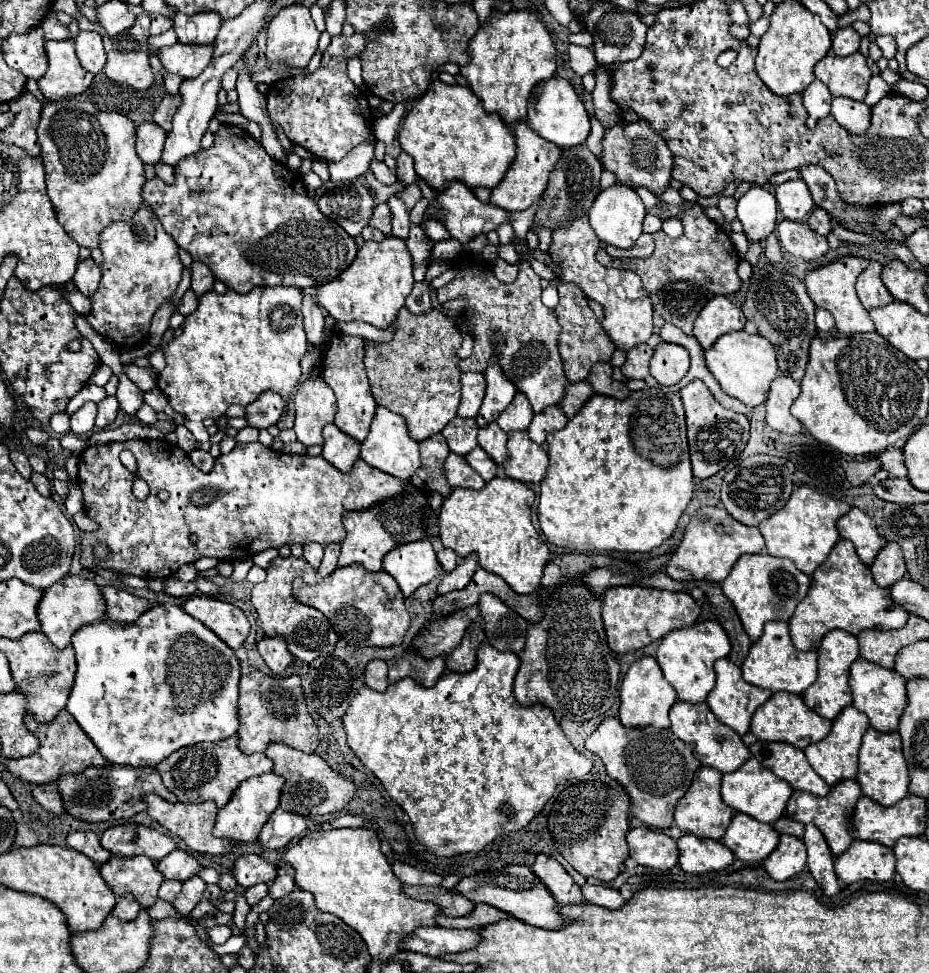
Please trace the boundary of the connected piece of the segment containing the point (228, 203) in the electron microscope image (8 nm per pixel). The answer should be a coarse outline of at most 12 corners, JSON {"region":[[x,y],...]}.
{"region":[[237,125],[143,203],[237,293],[357,257]]}

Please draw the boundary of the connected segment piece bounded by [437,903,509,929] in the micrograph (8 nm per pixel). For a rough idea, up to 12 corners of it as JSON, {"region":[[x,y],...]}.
{"region":[[475,905],[467,917],[437,915],[437,925],[477,929],[507,913],[485,905]]}

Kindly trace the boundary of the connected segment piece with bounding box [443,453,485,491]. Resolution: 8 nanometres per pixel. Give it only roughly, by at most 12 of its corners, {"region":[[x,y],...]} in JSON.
{"region":[[457,453],[445,459],[451,489],[479,491],[485,481]]}

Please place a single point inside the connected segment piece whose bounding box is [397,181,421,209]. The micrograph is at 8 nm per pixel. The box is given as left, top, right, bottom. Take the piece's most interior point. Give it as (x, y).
(411, 194)

